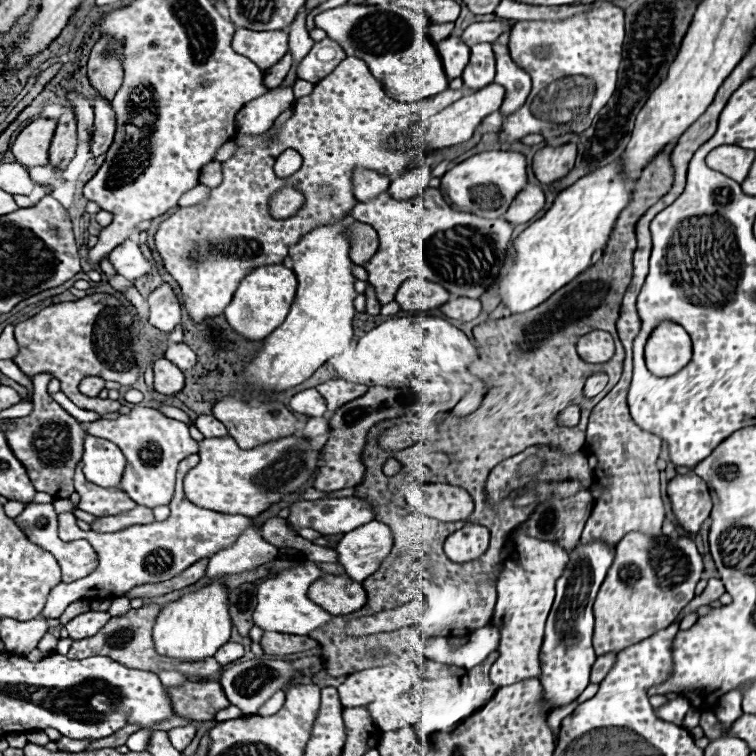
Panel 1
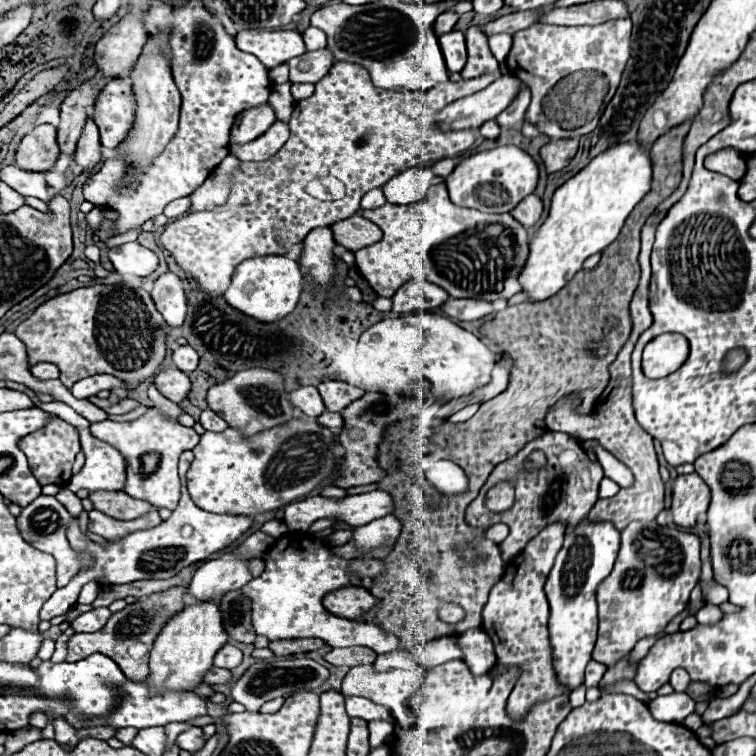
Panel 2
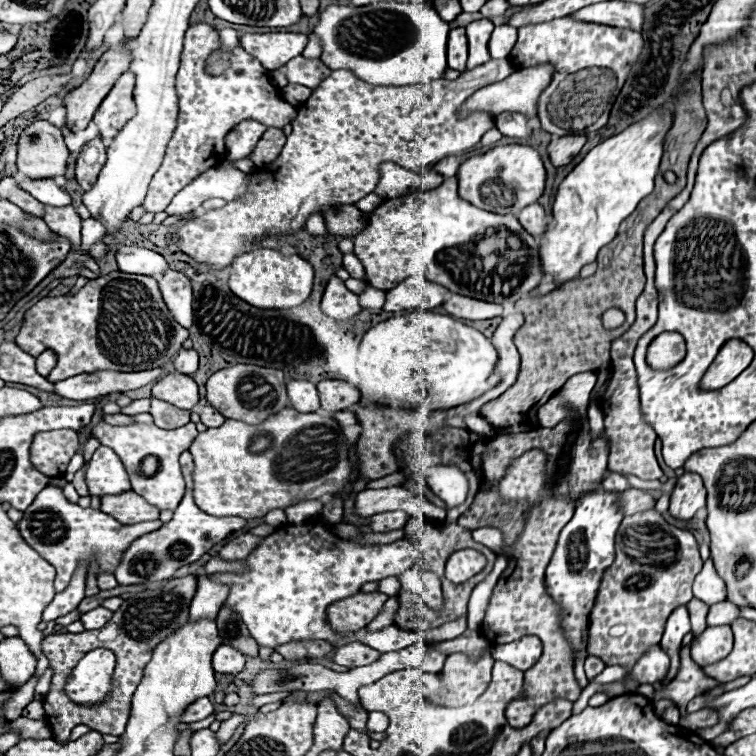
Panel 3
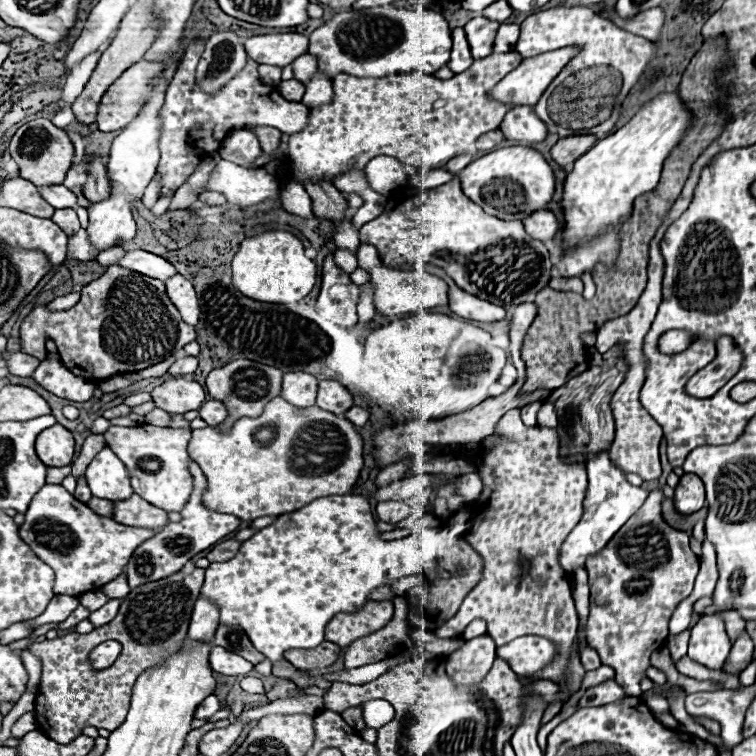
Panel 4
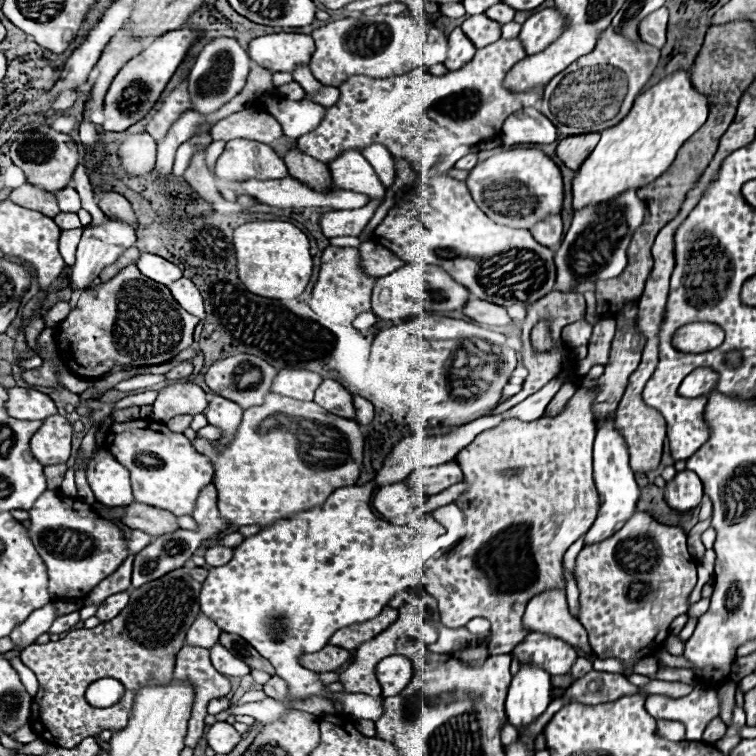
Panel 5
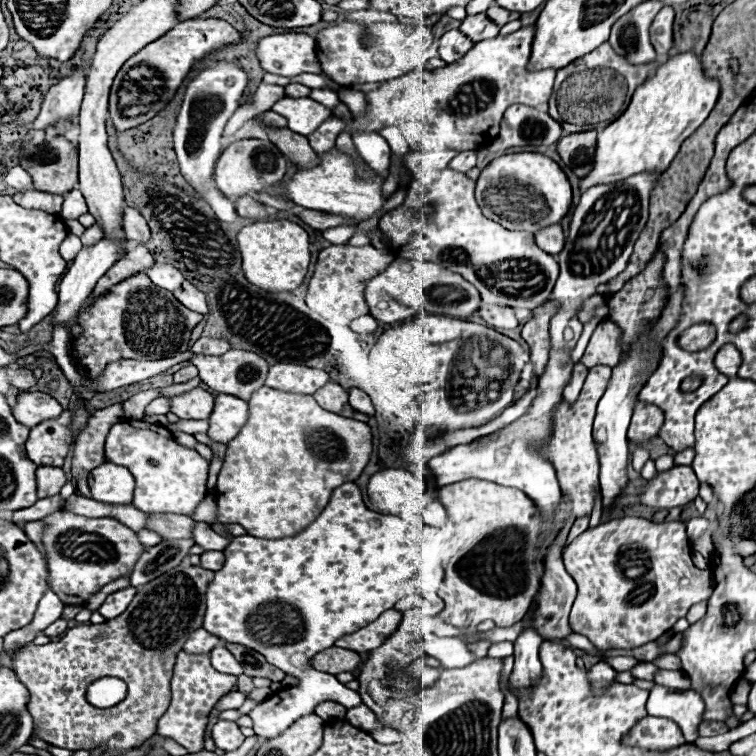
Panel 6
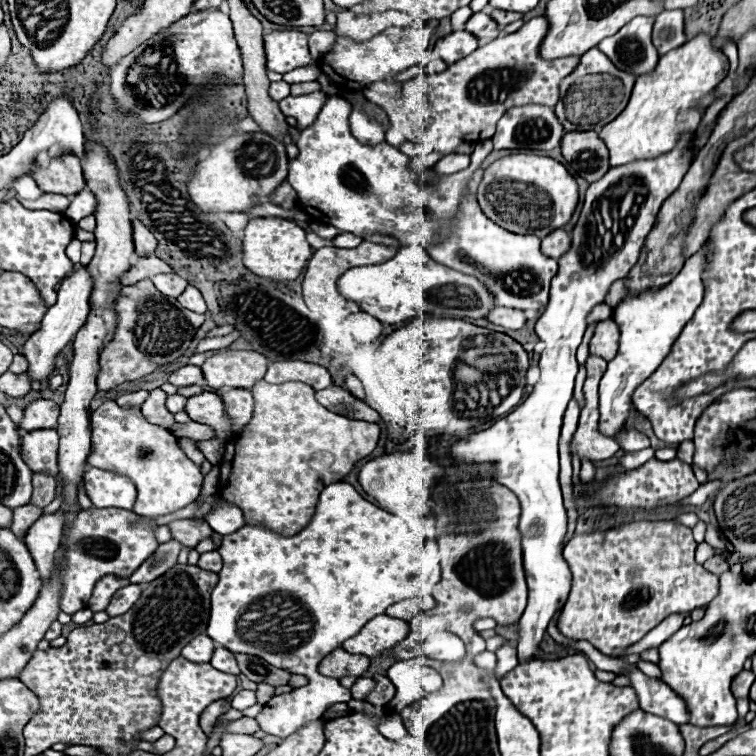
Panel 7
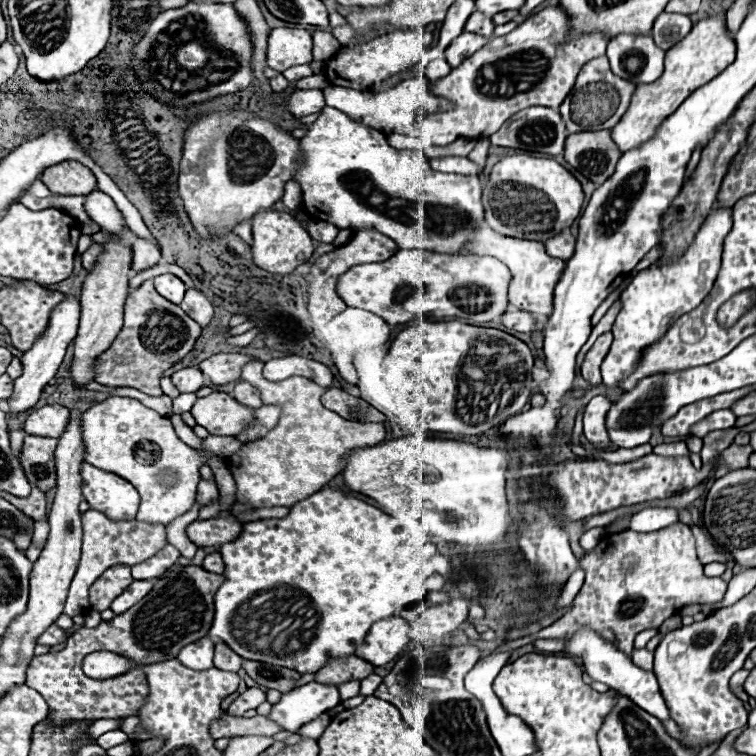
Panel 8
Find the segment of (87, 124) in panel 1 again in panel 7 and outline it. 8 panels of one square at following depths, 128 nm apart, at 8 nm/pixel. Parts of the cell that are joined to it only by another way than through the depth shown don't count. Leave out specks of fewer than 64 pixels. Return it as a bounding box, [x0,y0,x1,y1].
[132,220,158,256]

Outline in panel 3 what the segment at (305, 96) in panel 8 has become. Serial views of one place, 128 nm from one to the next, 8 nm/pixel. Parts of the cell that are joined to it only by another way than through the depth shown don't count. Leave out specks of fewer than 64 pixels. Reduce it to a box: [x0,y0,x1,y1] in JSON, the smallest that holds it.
[142,24,296,212]

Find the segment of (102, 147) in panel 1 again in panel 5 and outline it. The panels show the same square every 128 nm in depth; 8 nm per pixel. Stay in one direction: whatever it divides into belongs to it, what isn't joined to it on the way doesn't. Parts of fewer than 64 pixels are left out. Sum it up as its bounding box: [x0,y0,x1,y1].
[102,30,198,132]

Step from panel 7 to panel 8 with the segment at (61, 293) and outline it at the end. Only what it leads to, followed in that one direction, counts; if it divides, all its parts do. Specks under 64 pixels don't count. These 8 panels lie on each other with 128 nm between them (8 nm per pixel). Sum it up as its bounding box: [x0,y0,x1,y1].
[8,294,80,414]

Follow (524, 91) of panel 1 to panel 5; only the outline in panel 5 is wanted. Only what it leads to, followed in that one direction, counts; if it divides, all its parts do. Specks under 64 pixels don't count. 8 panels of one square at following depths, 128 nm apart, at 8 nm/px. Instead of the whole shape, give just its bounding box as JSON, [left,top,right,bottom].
[502,108,558,146]

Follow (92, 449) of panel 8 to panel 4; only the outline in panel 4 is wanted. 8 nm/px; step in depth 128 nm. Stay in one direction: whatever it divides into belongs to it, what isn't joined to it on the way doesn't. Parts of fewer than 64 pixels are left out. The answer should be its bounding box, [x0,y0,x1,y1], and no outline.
[104,424,192,512]

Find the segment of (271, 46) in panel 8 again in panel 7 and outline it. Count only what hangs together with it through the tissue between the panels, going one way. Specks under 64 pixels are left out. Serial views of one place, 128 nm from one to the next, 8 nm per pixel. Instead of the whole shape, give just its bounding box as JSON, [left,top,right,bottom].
[264,32,316,74]

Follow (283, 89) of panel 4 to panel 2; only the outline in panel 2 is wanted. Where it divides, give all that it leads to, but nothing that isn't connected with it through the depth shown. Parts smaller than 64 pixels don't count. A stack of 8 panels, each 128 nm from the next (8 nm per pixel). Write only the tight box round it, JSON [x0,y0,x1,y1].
[292,84,314,100]

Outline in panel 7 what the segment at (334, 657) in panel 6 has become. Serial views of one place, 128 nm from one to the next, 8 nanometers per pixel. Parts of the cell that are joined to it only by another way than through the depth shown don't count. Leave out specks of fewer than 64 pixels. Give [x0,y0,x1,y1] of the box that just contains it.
[318,648,370,678]

